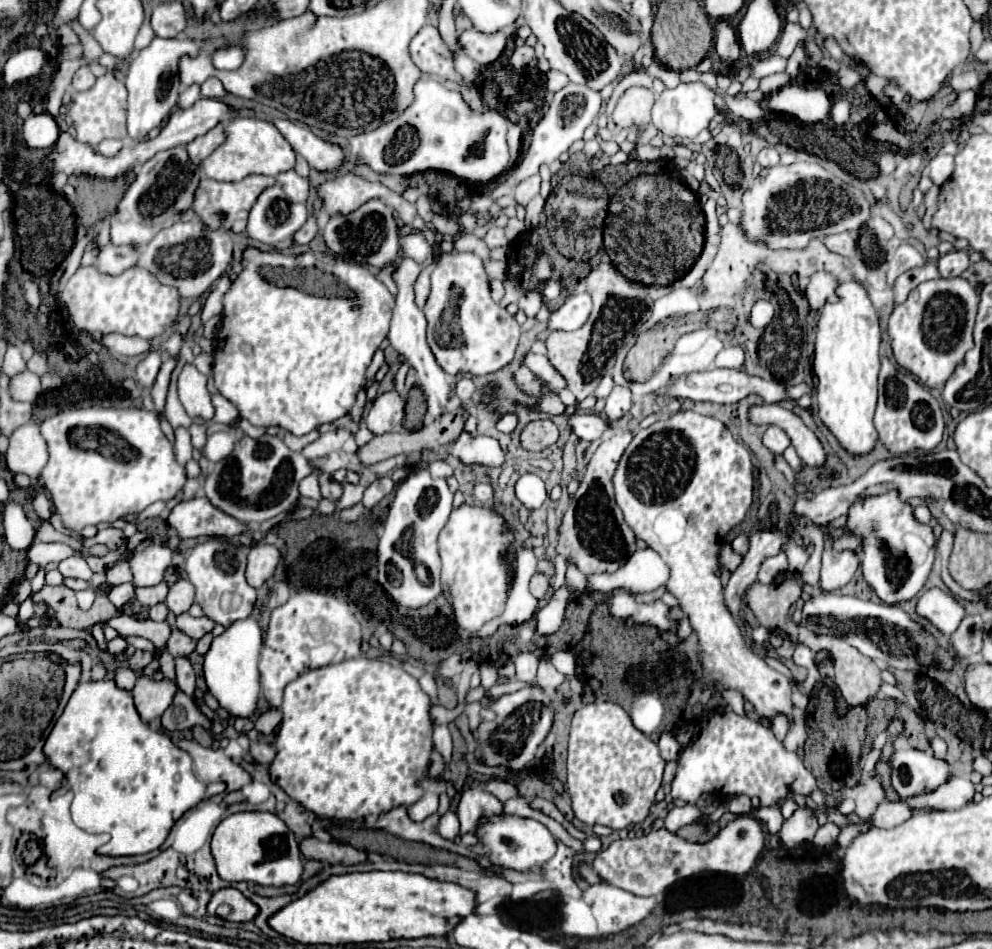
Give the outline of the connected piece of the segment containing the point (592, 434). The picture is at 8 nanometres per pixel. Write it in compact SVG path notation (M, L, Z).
M570 415L568 425L580 439L588 443L600 441L608 431L612 431L612 425L600 415Z

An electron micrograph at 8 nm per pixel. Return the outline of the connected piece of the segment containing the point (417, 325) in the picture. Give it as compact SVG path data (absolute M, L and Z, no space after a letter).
M402 259L398 269L392 273L392 279L398 285L398 295L396 295L396 307L394 307L394 315L392 315L392 323L390 323L388 341L414 367L416 385L422 389L422 393L426 397L428 413L432 417L440 417L444 411L448 411L448 387L450 385L446 381L446 373L440 369L440 365L436 363L436 357L432 355L432 351L426 343L426 317L424 317L422 309L418 309L414 303L414 283L416 283L416 277L420 271L422 271L422 267L416 261Z

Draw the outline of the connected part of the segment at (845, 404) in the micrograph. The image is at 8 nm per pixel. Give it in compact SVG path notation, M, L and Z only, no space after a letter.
M840 281L836 287L838 301L826 303L818 309L820 317L816 323L814 363L812 373L816 375L816 401L822 423L836 435L842 447L854 455L872 451L878 441L872 417L876 409L876 379L880 371L880 321L876 309L858 281Z

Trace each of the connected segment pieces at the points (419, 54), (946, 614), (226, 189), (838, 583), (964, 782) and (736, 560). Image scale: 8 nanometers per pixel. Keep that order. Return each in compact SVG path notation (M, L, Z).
M424 25L416 33L410 43L410 57L422 73L434 75L442 81L454 77L454 57L434 25Z
M938 587L928 589L918 601L918 615L930 619L944 635L952 635L958 629L964 613L964 607L952 595L946 595Z
M250 175L244 177L238 183L218 183L212 179L202 177L200 187L196 191L196 199L194 199L194 211L198 213L200 221L206 223L208 229L220 229L220 231L234 231L234 233L242 233L246 229L246 221L248 221L248 213L254 205L254 201L258 199L258 195L268 189L270 185L276 185L274 177L264 177L264 175Z
M824 535L824 553L822 553L822 571L820 571L820 587L822 591L832 591L840 589L846 585L854 571L860 565L860 555L854 551L840 551L836 553L832 549L832 535Z
M950 777L950 781L944 783L944 785L940 785L936 791L922 793L922 795L916 795L916 797L908 799L908 805L912 805L914 809L960 809L966 803L970 803L972 797L974 797L974 783L970 779Z
M726 543L726 545L722 547L722 551L720 551L720 565L726 567L728 571L734 571L740 563L742 563L742 555L734 553L734 551L730 549L730 545Z

